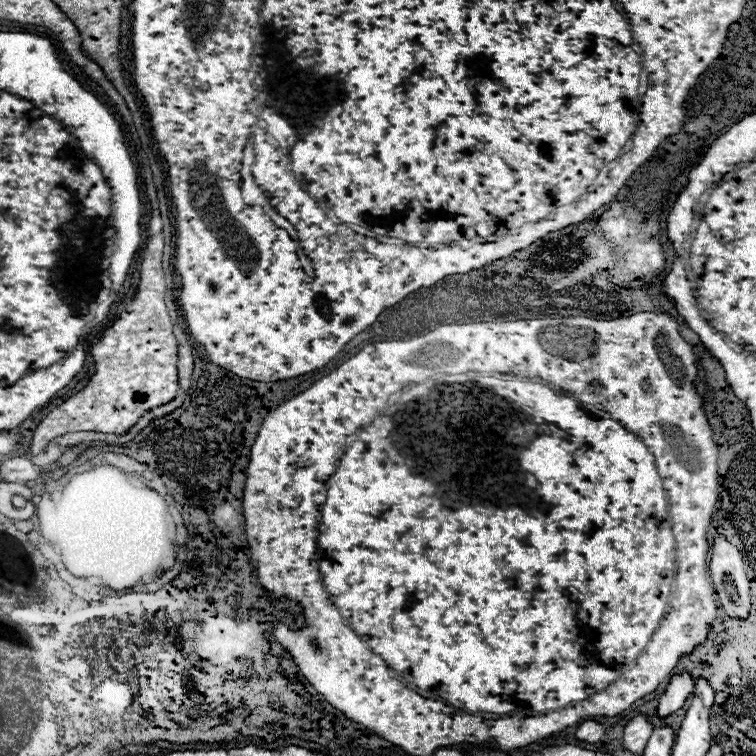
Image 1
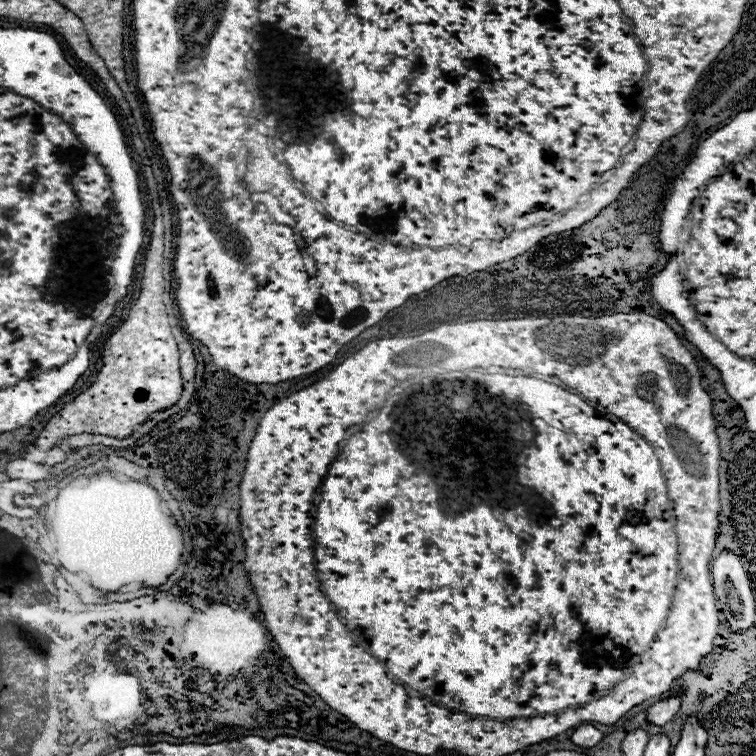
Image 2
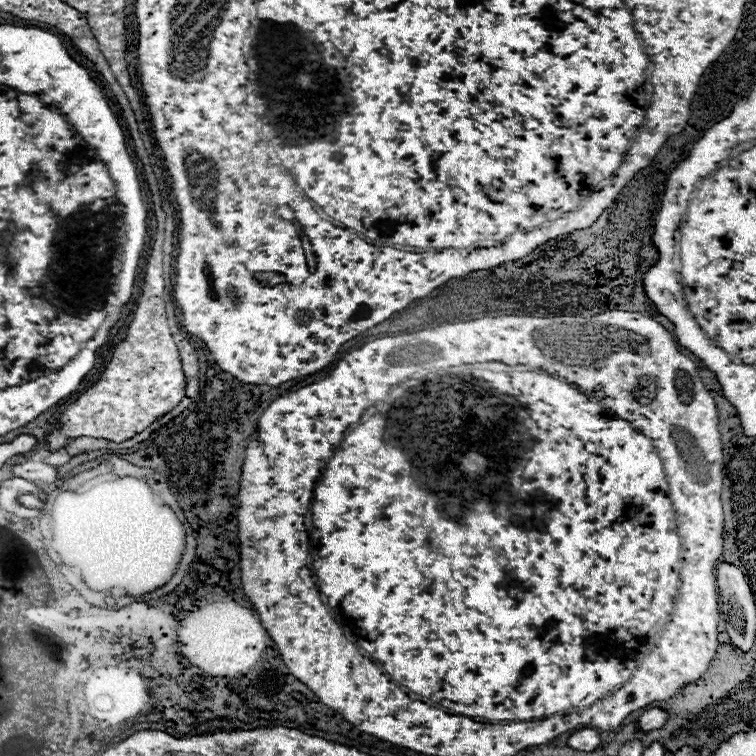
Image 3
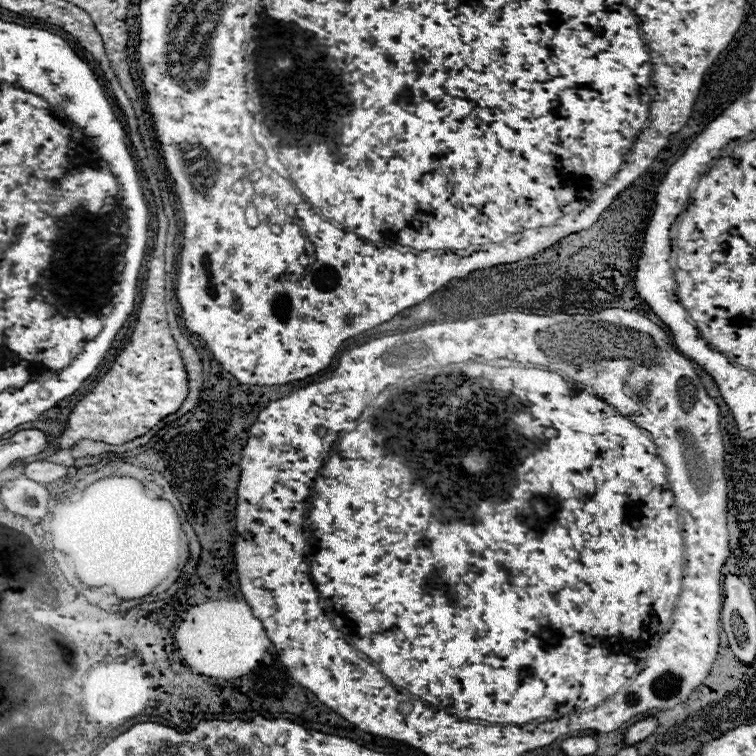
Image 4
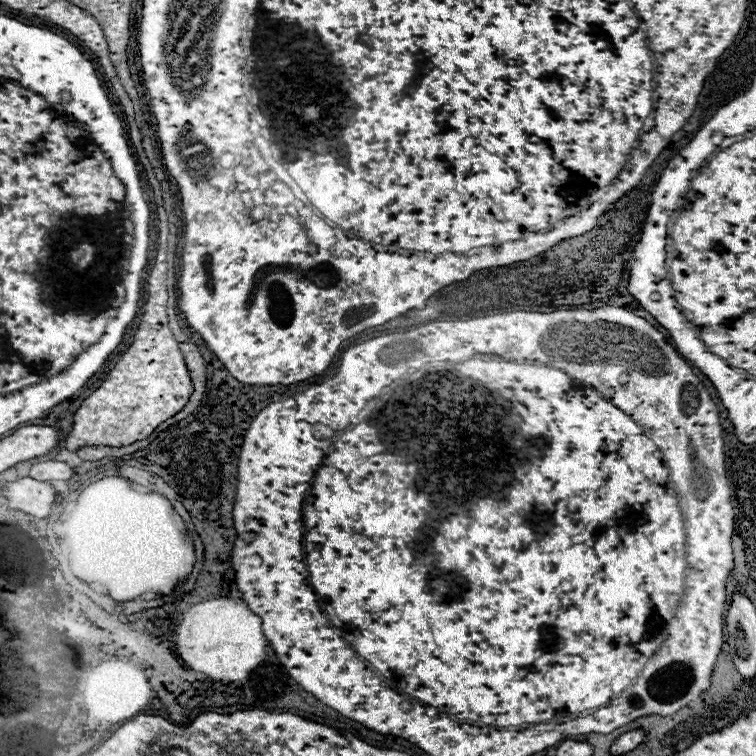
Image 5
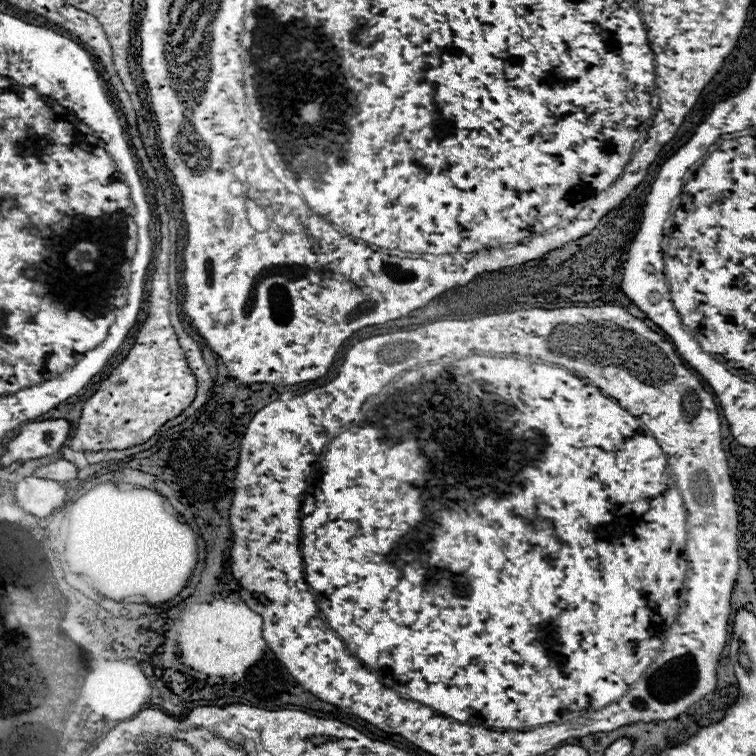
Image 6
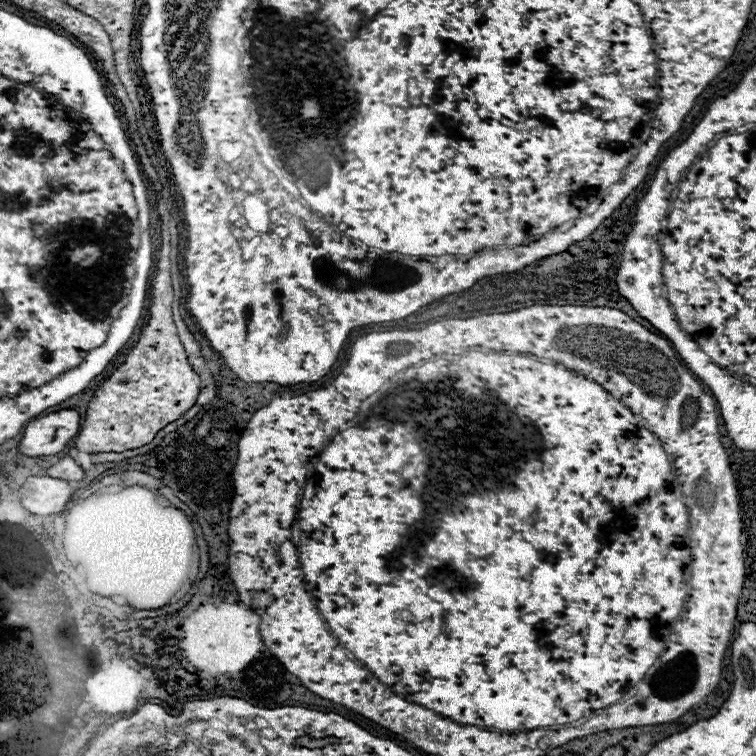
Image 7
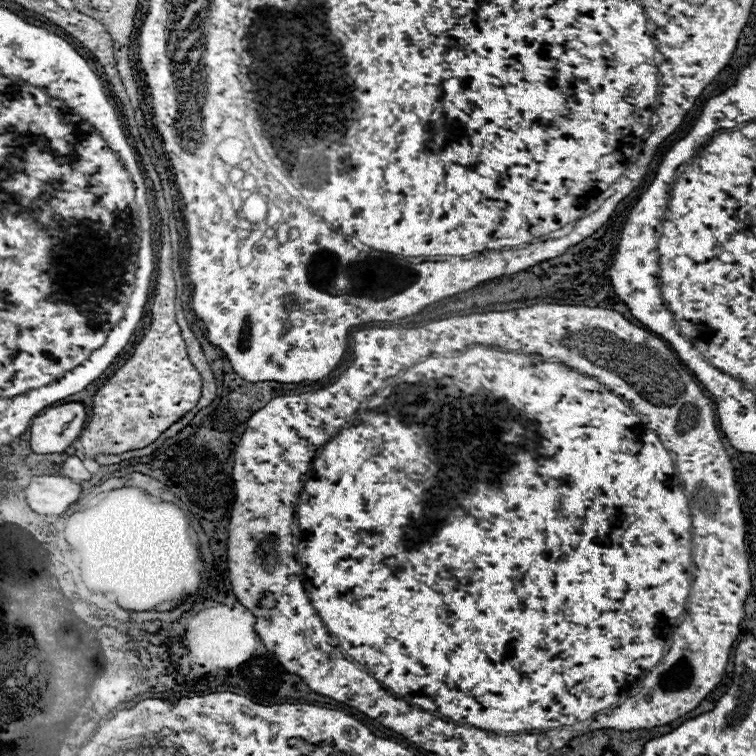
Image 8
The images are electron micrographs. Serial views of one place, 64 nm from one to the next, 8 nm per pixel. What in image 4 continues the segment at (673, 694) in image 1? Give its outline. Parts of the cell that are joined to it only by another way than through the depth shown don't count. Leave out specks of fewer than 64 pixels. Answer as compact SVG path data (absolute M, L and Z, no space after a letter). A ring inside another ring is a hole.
M644 716L642 720L638 720L626 734L626 744L638 744L640 740L644 740L646 736L650 736L658 726L658 718L656 716Z

